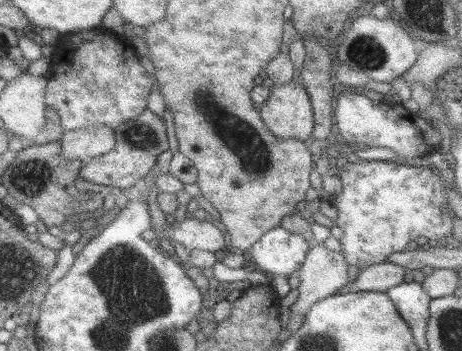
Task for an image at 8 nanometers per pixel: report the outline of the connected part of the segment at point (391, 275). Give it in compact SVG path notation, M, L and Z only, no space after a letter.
M385 261L372 264L359 272L355 280L341 287L336 294L347 294L350 292L387 292L392 286L397 286L405 280L409 271L402 266Z

